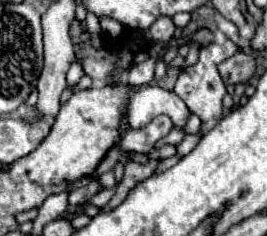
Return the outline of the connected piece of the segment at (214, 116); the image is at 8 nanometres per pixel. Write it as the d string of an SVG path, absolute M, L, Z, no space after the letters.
M228 39L226 43L222 45L210 43L208 47L202 47L198 63L192 65L192 67L188 67L188 69L184 69L184 71L180 73L174 91L184 99L184 103L186 103L188 109L190 109L190 113L196 113L196 115L200 117L200 121L202 121L202 127L200 127L198 133L194 133L194 135L184 135L184 139L182 139L182 157L188 155L188 153L198 145L198 141L200 141L210 129L214 129L214 127L222 121L222 117L224 117L222 97L226 95L226 87L224 87L224 81L222 81L222 77L220 77L220 73L218 73L216 69L218 69L218 65L220 65L226 57L234 55L236 51L238 51L238 47Z

